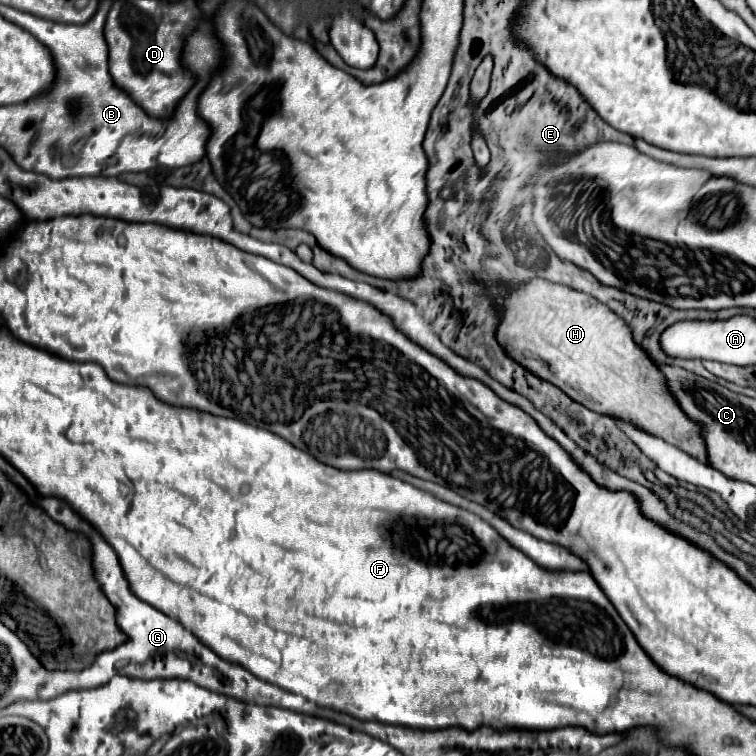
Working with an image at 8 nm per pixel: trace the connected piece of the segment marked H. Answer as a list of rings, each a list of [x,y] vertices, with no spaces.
[[[532,279],[530,283],[522,285],[512,293],[504,289],[492,289],[492,293],[496,295],[496,301],[502,307],[502,321],[496,331],[496,337],[500,339],[500,345],[506,347],[506,351],[518,363],[524,363],[524,367],[528,367],[532,373],[554,383],[568,397],[582,403],[590,411],[612,419],[628,421],[634,427],[640,427],[642,431],[666,443],[672,443],[674,447],[686,451],[700,463],[708,465],[708,451],[704,447],[702,423],[684,415],[662,371],[658,371],[658,367],[654,367],[648,355],[644,355],[644,351],[636,347],[636,343],[632,343],[632,335],[628,335],[628,327],[624,327],[624,321],[616,317],[614,311],[608,311],[608,307],[592,299],[592,295],[580,293],[564,285],[548,283],[544,279]]]

